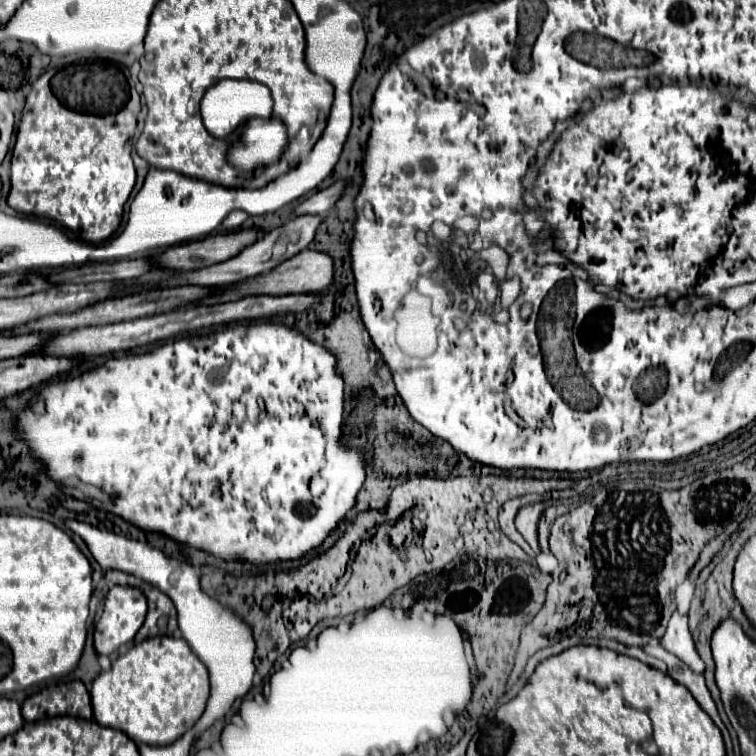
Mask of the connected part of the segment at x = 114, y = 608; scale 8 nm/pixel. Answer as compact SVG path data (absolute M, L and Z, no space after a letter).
M112 587L106 603L104 603L104 611L102 617L96 621L96 629L94 629L94 649L98 655L112 655L114 651L118 651L124 643L132 641L134 635L138 633L138 629L144 623L146 617L146 597L142 595L142 591L134 589L134 587Z

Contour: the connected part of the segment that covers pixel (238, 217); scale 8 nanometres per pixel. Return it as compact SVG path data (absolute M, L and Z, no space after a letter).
M234 211L234 213L230 213L230 215L224 219L222 227L228 229L228 231L232 231L232 229L238 229L246 219L248 219L248 215L246 215L244 211Z

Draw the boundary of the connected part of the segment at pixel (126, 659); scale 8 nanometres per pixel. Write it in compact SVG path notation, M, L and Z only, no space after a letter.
M154 637L142 643L136 643L126 653L122 653L110 671L100 673L92 685L92 709L94 719L104 727L120 729L130 735L130 739L146 745L168 745L184 735L204 713L206 701L210 693L208 669L206 665L192 653L188 643L180 637Z

